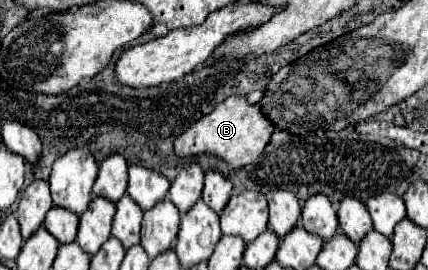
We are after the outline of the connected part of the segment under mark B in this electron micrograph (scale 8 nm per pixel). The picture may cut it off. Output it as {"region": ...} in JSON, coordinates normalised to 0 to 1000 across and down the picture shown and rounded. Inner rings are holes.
{"region":[[[537,356],[514,393],[505,393],[495,422],[481,422],[477,437],[467,437],[467,452],[449,459],[421,511],[411,511],[411,570],[458,578],[458,570],[491,563],[519,585],[523,600],[533,600],[537,615],[561,622],[589,607],[612,570],[612,556],[631,526],[636,489],[640,489],[640,459],[636,444],[621,437],[612,393],[584,385],[570,356]]]}

